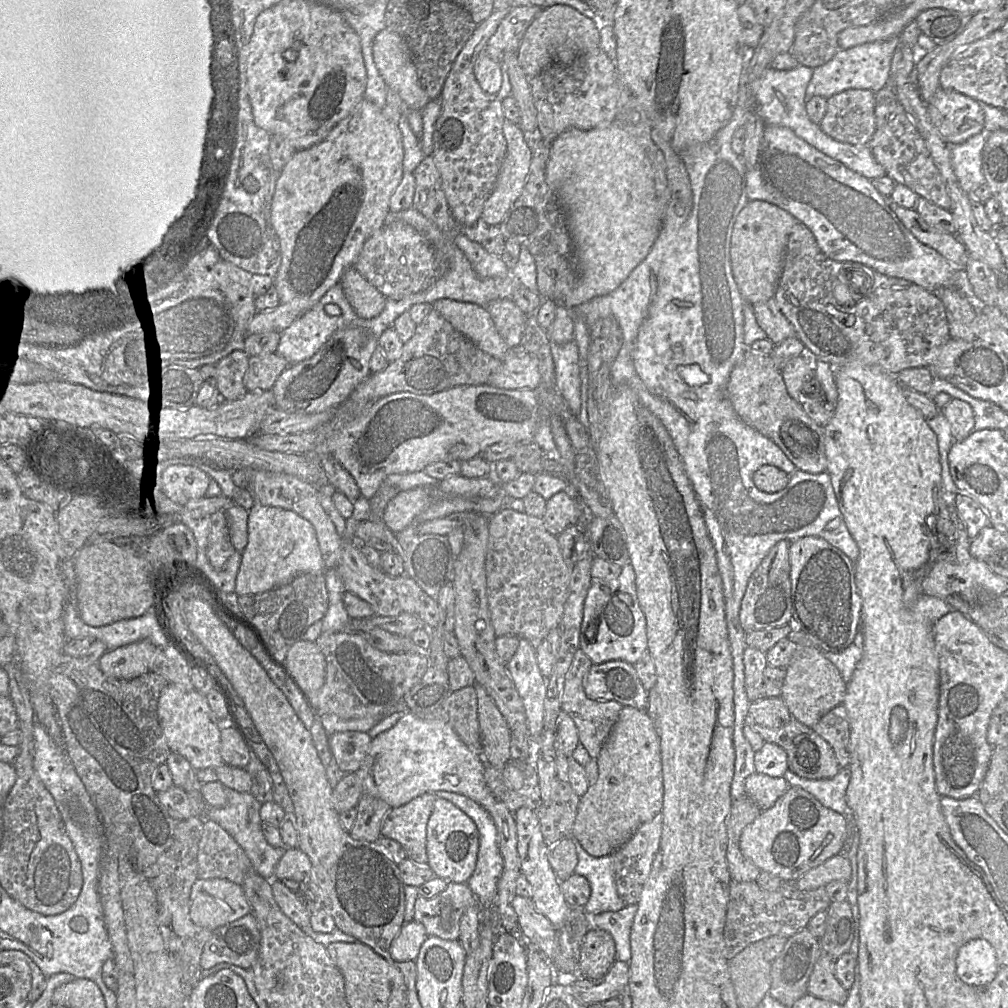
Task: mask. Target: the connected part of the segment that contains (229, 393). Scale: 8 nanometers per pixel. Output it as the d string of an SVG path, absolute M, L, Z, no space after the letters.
M237 350L216 364L217 388L222 401L237 400L248 392L245 387L245 374L249 358L243 350Z

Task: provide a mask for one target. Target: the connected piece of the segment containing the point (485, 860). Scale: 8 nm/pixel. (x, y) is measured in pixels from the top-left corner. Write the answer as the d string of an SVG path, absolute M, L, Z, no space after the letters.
M439 790L433 793L436 797L445 798L456 805L473 820L477 827L479 834L477 861L473 874L467 881L467 885L477 898L480 907L489 907L495 902L497 884L503 869L503 859L498 847L498 836L495 824L489 813L471 798L459 793L445 790Z

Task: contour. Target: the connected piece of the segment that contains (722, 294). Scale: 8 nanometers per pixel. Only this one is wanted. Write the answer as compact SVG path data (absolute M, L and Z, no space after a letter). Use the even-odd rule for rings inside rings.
M750 48L746 49L746 55L744 55L737 104L731 119L710 141L691 146L680 155L693 194L691 212L682 213L683 205L669 205L660 234L647 258L615 291L571 309L573 316L583 320L589 328L606 317L614 317L618 321L623 334L623 343L611 367L612 383L615 389L620 386L630 388L641 403L659 418L671 436L699 500L707 531L715 548L717 566L723 584L725 619L734 670L735 769L730 788L732 801L745 795L745 779L756 772L755 751L743 734L751 701L745 690L743 664L743 654L748 647L746 645L747 632L740 624L739 611L749 579L770 549L781 540L793 542L806 536L816 536L841 550L853 562L856 562L859 556L857 544L839 509L829 474L827 472L811 474L798 470L771 439L740 419L725 395L725 385L730 373L747 349L743 339L745 302L735 283L730 259L733 227L738 214L748 203L747 169L741 157L732 150L732 138L739 127L745 126L750 117L757 114L765 125L781 126L792 130L797 137L824 155L841 162L848 169L869 180L886 176L885 169L874 159L868 146L839 142L825 134L820 125L809 119L806 111L806 89L814 68L802 64L791 70L768 67L757 80L750 81L748 66L751 51ZM695 376L700 376L703 383L692 387L696 384ZM764 465L776 466L784 472L792 473L783 490L766 493L757 489L753 476Z

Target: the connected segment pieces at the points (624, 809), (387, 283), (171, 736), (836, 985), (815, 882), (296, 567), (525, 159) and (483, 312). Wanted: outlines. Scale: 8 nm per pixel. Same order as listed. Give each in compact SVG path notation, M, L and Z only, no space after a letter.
M623 707L596 760L598 778L580 797L571 837L561 839L548 851L549 863L560 882L567 880L574 873L578 863L573 839L577 839L585 851L593 857L611 855L625 844L643 823L650 821L662 810L664 788L660 738L655 723L646 710Z
M404 222L384 225L366 240L353 266L387 299L399 300L425 290L441 277L435 248L412 226Z
M168 683L160 692L157 716L170 751L185 757L194 770L213 768L217 780L224 786L238 792L250 792L251 778L246 769L226 764L219 753L223 722L217 719L205 695L195 689L187 690L181 685Z
M821 951L807 984L807 992L818 998L843 1005L848 991L835 976L836 959Z
M837 854L806 872L795 881L795 885L800 890L813 890L834 880L848 883L851 873L850 861L844 854Z
M255 504L249 511L248 544L236 578L235 593L255 595L292 582L306 573L324 573L326 565L314 526L291 510Z
M505 119L503 134L507 143L506 155L501 165L495 187L486 200L481 215L488 226L499 226L516 200L521 196L530 172L532 160L531 149L524 138L524 132L518 125Z
M440 299L432 303L432 308L485 353L503 360L510 350L497 331L490 313L480 305Z

